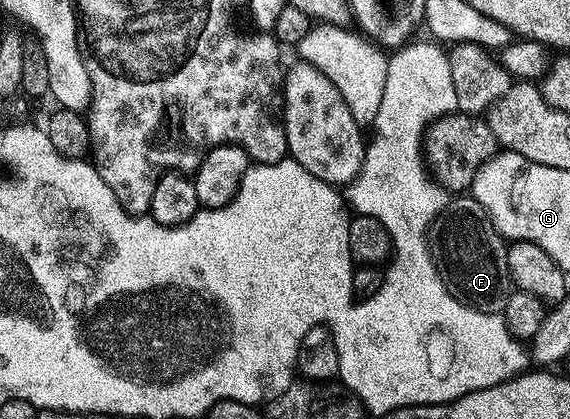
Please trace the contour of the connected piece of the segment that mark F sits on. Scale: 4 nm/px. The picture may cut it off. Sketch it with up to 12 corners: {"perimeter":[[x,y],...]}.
{"perimeter":[[471,194],[433,223],[447,291],[504,313],[515,291],[507,241]]}

